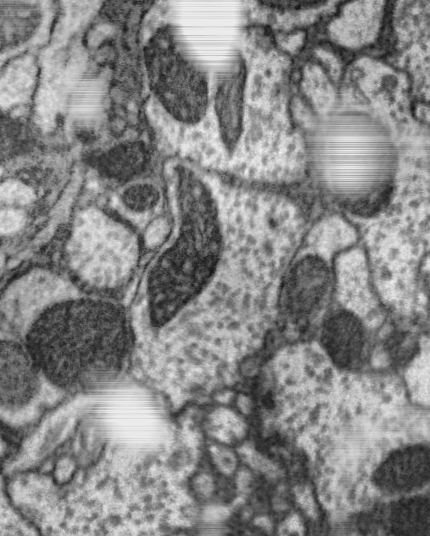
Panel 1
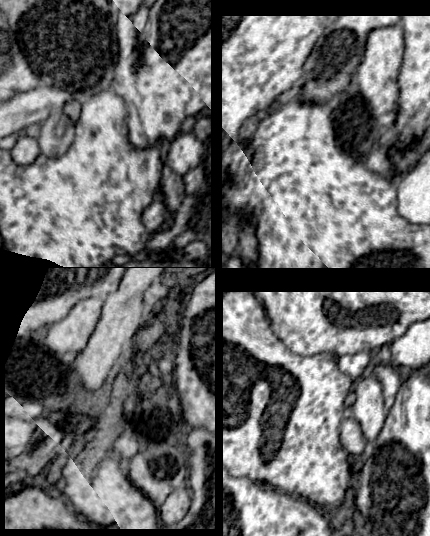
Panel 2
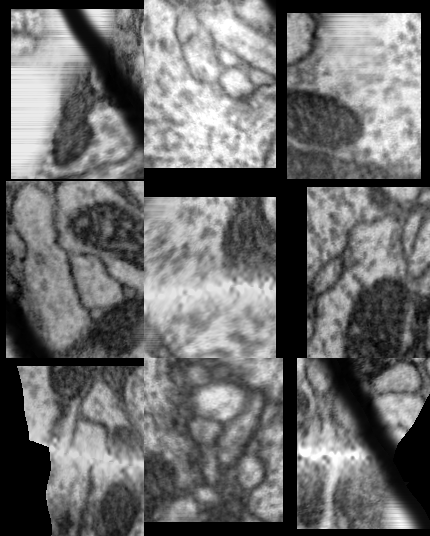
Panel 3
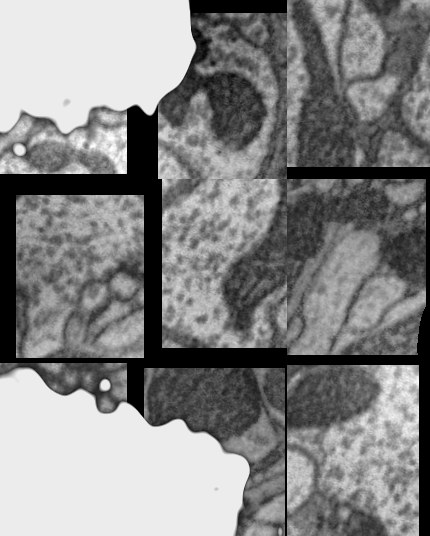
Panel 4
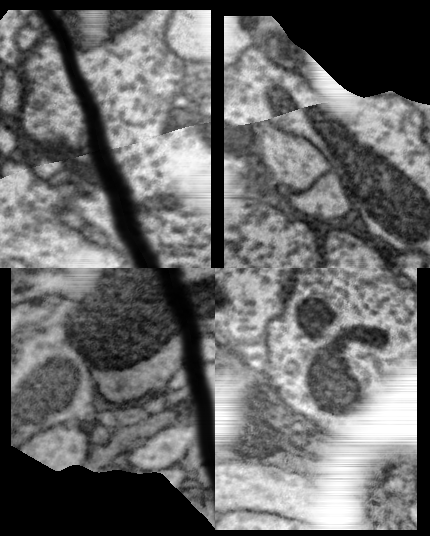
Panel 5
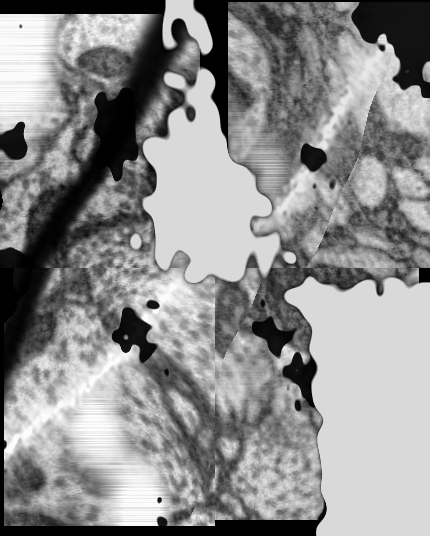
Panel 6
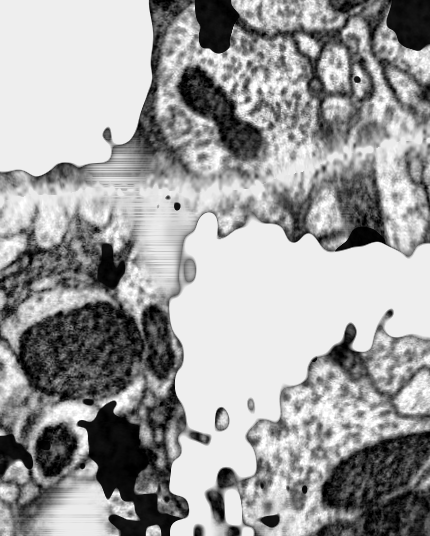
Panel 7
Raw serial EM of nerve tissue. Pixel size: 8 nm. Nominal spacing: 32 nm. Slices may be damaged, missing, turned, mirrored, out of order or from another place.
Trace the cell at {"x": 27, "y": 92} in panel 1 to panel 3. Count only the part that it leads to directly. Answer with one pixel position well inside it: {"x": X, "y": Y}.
{"x": 99, "y": 291}

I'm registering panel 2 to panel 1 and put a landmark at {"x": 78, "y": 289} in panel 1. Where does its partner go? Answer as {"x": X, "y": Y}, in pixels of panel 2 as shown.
{"x": 71, "y": 517}

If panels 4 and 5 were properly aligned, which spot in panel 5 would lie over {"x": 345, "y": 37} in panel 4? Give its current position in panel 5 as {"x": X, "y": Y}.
{"x": 297, "y": 138}

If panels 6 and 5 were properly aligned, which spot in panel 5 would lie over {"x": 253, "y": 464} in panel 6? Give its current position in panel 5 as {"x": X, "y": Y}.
{"x": 15, "y": 184}

